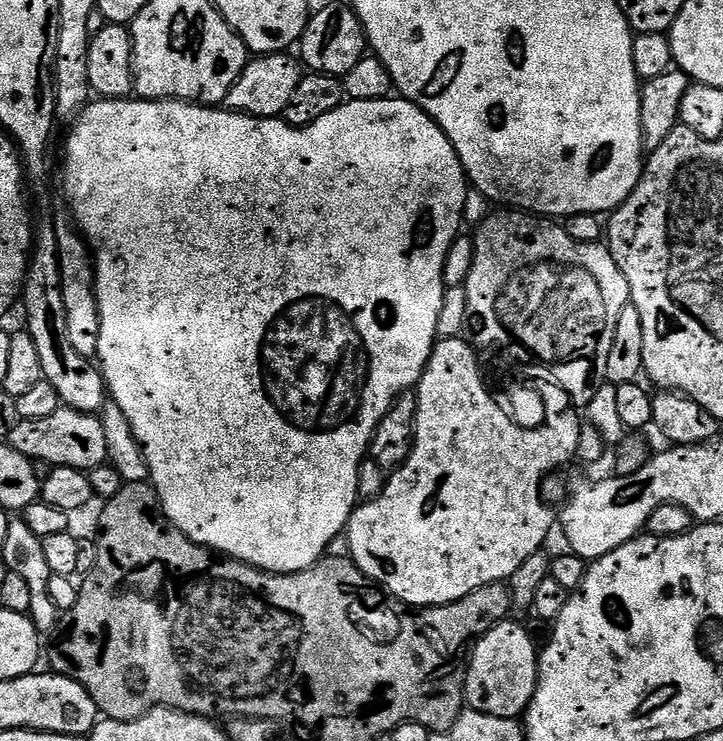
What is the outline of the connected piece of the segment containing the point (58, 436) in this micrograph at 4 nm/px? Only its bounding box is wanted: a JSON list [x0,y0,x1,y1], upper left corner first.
[6,406,108,472]

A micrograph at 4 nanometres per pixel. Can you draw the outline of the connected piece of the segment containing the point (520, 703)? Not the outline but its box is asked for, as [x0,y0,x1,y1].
[464,618,540,720]

